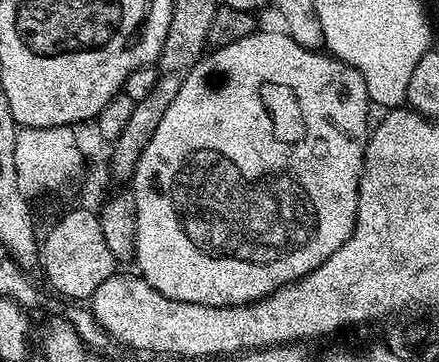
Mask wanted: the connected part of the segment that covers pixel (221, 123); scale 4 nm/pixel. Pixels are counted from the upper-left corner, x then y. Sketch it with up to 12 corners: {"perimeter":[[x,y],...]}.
{"perimeter":[[214,48],[133,172],[135,265],[250,305],[355,227],[367,83]]}

